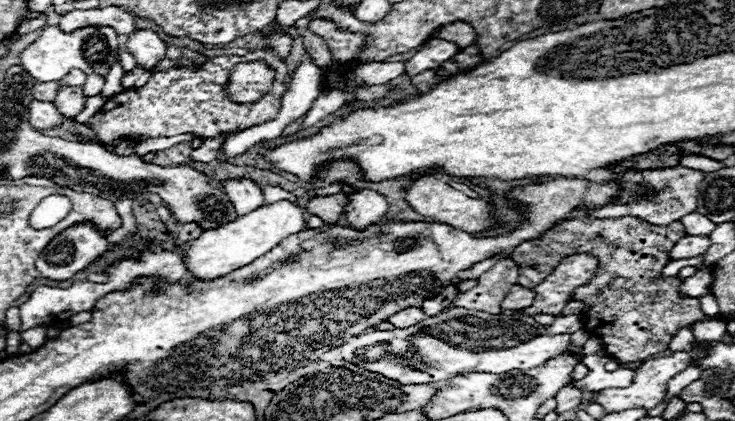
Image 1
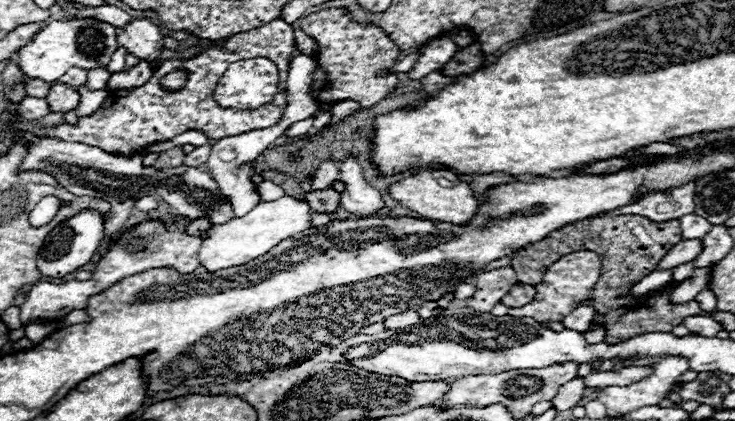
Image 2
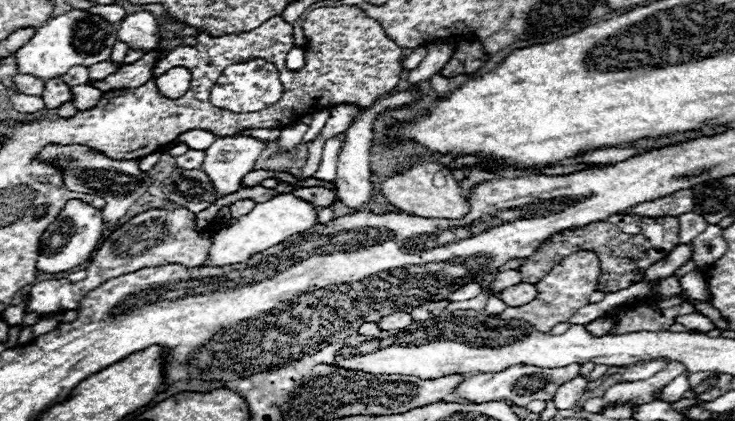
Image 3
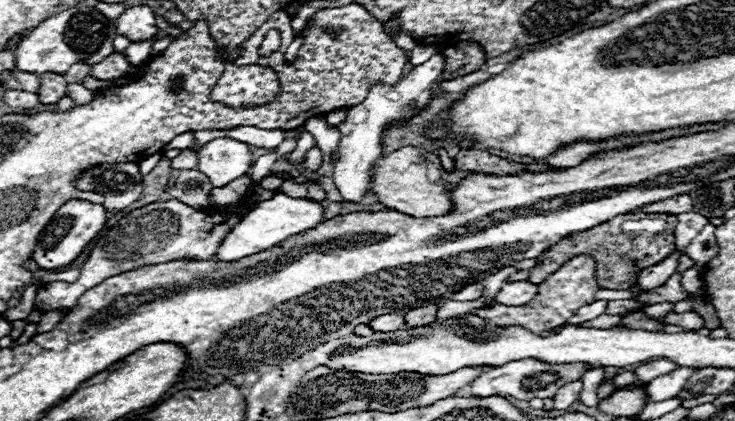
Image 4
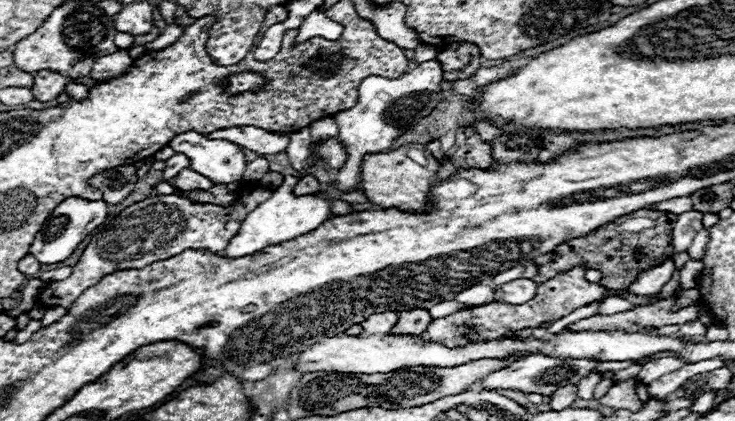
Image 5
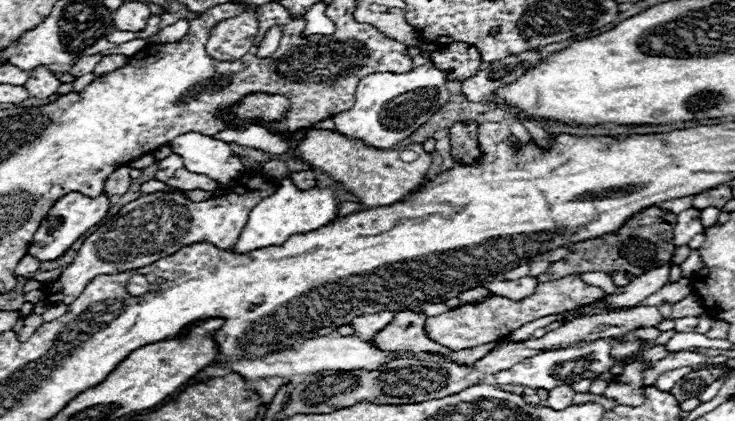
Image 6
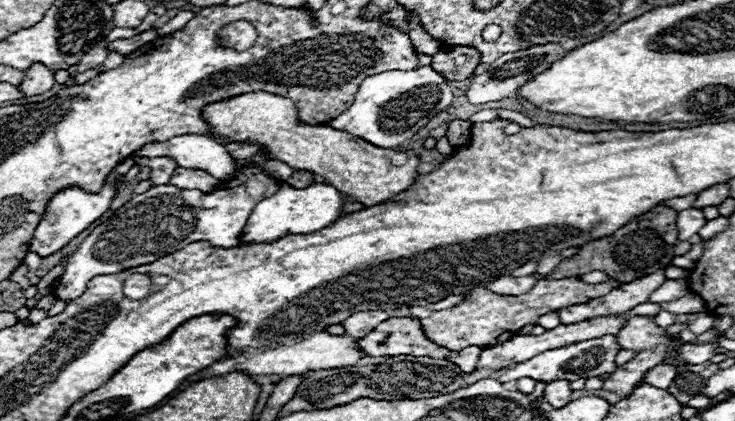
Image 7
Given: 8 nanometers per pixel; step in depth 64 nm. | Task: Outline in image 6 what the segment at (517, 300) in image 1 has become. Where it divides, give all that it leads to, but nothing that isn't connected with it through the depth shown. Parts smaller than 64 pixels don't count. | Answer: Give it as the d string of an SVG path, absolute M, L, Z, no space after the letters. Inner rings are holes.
M526 276L526 278L520 278L520 280L498 280L498 282L490 282L488 290L492 294L498 294L498 296L506 296L506 298L512 298L512 300L522 300L528 294L534 292L536 284L538 284L538 280L534 276Z

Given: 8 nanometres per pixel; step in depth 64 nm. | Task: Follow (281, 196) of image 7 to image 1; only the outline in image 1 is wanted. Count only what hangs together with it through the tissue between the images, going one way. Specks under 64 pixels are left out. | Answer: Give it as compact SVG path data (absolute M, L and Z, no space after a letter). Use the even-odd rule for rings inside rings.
M280 200L274 204L264 204L246 216L238 216L234 222L222 224L218 228L206 230L186 254L190 266L190 280L194 278L218 278L236 268L242 268L256 258L264 256L268 250L278 246L284 238L306 230L306 212L290 200Z

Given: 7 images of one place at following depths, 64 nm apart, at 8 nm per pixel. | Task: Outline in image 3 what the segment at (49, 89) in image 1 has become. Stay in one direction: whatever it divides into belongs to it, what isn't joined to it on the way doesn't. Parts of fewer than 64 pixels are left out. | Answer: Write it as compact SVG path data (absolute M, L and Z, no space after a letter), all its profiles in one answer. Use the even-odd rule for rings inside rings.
M16 74L14 84L20 92L32 94L32 96L40 96L42 90L44 90L44 80L36 78L36 76L30 76L30 74Z

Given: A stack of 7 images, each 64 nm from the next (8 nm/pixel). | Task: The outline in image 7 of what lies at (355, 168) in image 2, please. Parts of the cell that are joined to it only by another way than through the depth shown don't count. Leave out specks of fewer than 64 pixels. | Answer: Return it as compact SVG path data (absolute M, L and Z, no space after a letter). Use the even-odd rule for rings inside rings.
M420 66L416 70L390 70L368 76L348 110L330 122L332 128L354 134L380 148L396 148L410 140L420 128L424 128L436 114L446 110L454 100L448 80L432 70L432 66Z

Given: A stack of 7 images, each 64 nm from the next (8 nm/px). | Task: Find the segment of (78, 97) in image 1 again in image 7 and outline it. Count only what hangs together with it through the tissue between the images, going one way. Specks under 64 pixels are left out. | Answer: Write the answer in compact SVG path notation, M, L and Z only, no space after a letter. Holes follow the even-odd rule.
M36 62L36 66L30 66L28 70L24 70L24 82L20 84L18 90L24 92L26 96L36 96L50 90L54 82L56 82L54 72L48 70L46 66L40 66L40 62Z

